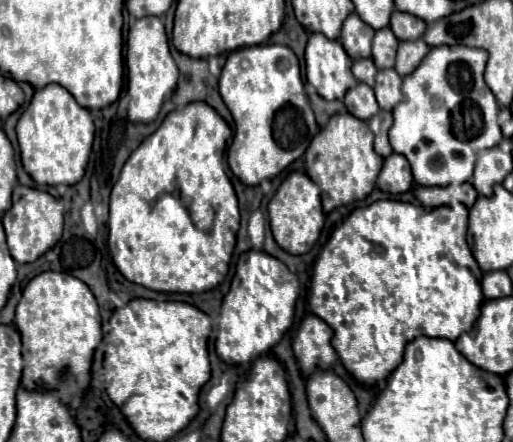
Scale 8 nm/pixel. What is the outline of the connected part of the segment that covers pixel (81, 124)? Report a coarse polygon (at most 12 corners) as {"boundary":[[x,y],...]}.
{"boundary":[[62,85],[16,123],[36,183],[74,185],[94,141],[90,111]]}

